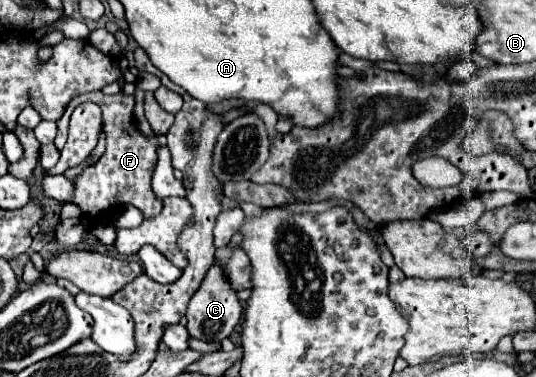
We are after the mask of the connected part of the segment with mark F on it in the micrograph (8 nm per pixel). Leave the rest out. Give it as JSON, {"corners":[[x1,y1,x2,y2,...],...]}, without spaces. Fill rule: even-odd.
{"corners":[[87,92,83,96,77,96,67,106,67,110,61,118,63,122,61,124,57,122,57,138,55,138,57,150,63,150,67,136,61,136,61,134,67,134,67,120,69,120,73,108,83,100,91,100,91,102,101,106,103,134,107,140,107,150,95,166,89,166,87,170,83,170,75,178,75,194,71,196,71,202,77,204,81,208,83,216,87,216,89,220,97,220,101,214,105,214,109,210,119,210,125,204,139,208,143,212,145,220,155,218,163,208,163,200,157,198,153,188,151,188,151,178,153,178,153,170,155,170,155,162,157,162,159,142,155,136,149,140,147,136,143,136,137,130,135,118,133,118,133,106,135,106,133,96,127,96,123,92,113,94,113,96,107,96,103,92]]}

